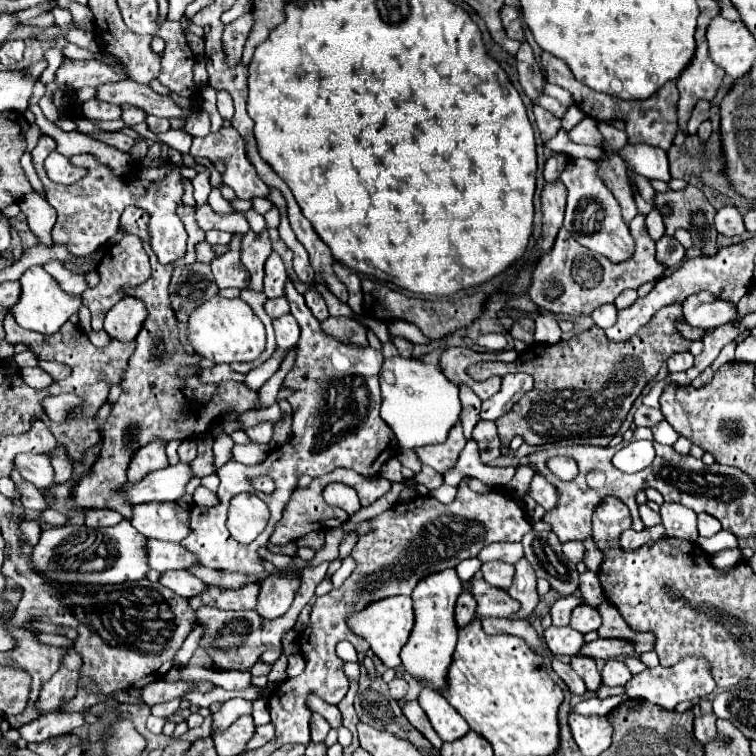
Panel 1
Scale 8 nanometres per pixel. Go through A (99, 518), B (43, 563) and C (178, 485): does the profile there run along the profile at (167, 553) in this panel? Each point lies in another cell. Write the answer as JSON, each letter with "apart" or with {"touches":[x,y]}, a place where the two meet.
{"A":"apart","B":{"touches":[147,555]},"C":"apart"}

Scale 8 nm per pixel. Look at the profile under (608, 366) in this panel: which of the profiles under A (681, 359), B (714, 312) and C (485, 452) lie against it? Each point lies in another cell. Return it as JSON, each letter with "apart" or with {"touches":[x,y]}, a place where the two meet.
{"A":{"touches":[676,353]},"B":{"touches":[681,311]},"C":{"touches":[497,432]}}

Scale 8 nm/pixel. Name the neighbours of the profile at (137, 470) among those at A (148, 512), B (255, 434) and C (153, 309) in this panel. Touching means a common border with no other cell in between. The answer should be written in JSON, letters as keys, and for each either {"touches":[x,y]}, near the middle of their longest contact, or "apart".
{"A":"apart","B":"apart","C":{"touches":[140,449]}}

